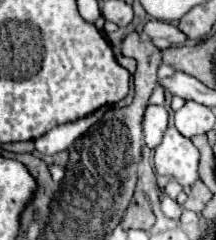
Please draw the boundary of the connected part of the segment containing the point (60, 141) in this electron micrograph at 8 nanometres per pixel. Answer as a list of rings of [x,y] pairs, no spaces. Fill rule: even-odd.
[[[103,106],[101,110],[89,114],[89,116],[81,118],[81,120],[55,126],[53,130],[49,130],[47,134],[43,134],[41,138],[35,140],[35,148],[37,148],[41,154],[57,154],[57,152],[67,150],[85,130],[89,130],[91,124],[95,124],[95,122],[103,116],[105,110],[107,110],[107,106]]]

